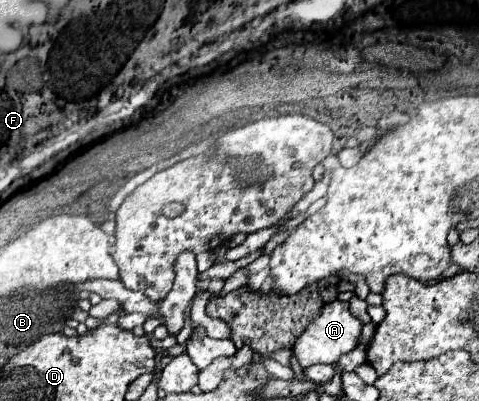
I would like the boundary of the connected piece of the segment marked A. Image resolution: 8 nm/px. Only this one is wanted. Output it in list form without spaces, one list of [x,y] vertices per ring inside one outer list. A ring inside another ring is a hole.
[[[335,300],[331,304],[325,304],[321,314],[305,328],[305,332],[297,338],[293,352],[303,368],[309,368],[313,364],[333,364],[339,360],[339,356],[351,352],[357,346],[361,328],[363,324],[349,312],[349,304]]]

